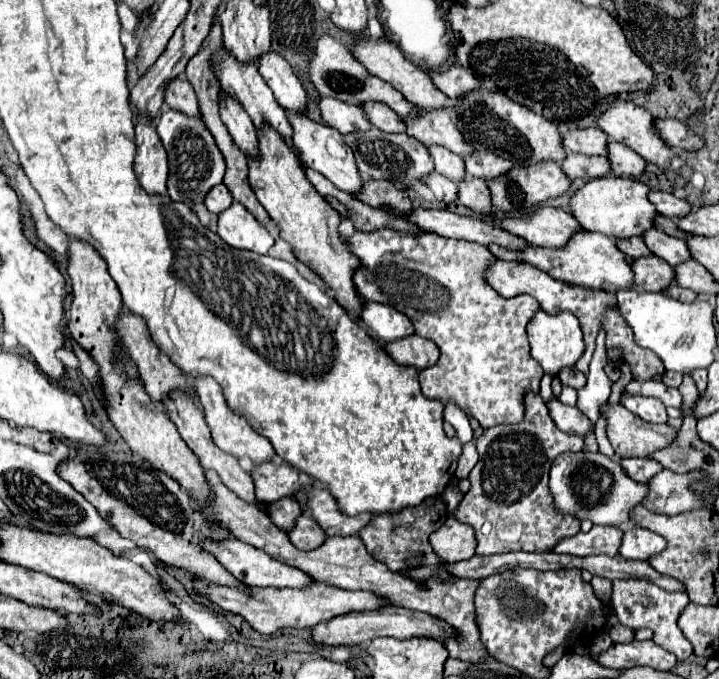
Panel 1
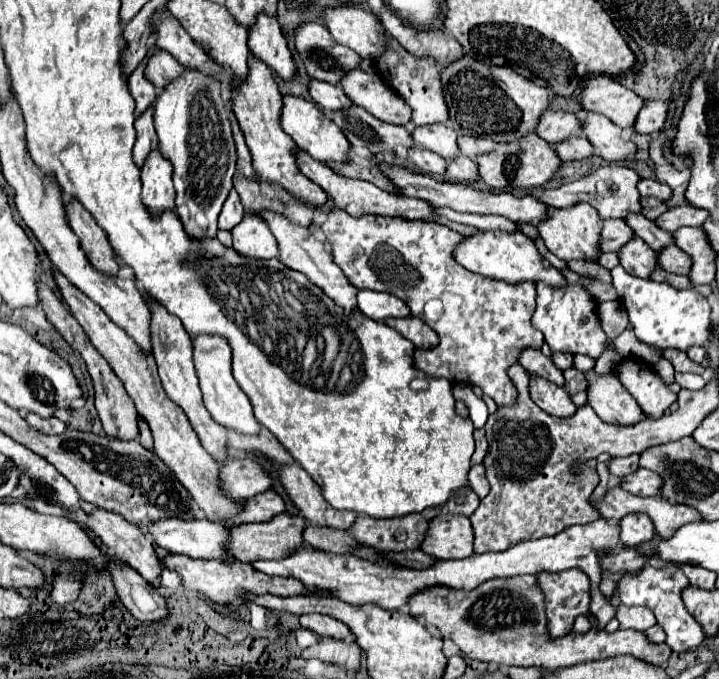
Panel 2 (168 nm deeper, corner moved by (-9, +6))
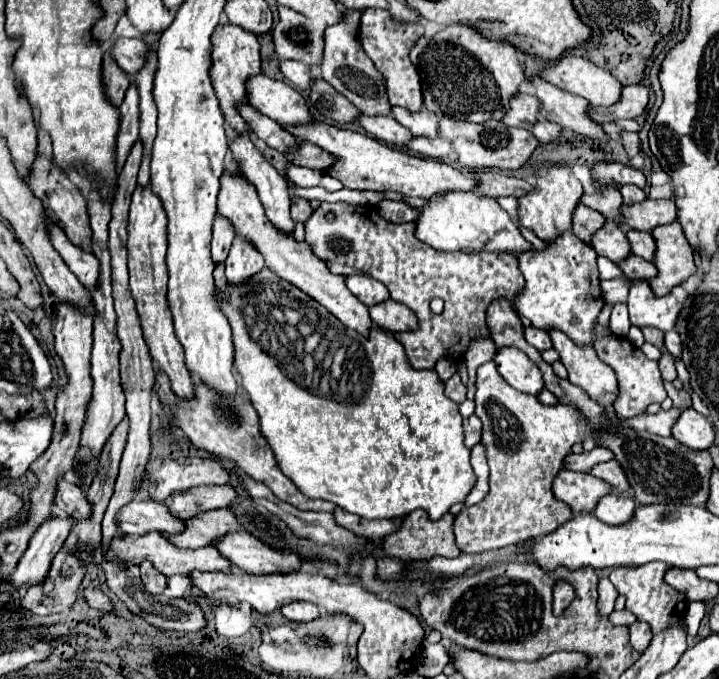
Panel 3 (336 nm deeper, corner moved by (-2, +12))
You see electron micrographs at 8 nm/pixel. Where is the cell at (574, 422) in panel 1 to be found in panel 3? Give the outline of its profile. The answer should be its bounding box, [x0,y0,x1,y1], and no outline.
[494,348,544,396]

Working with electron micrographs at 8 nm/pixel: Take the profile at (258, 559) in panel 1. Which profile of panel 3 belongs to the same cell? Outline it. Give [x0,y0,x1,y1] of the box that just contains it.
[118,500,184,536]

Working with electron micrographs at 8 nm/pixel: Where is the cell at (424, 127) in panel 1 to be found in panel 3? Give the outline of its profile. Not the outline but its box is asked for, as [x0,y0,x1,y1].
[362,8,424,112]

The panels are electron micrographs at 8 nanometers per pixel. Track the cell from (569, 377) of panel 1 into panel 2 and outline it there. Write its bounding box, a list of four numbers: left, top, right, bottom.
[551,352,573,370]

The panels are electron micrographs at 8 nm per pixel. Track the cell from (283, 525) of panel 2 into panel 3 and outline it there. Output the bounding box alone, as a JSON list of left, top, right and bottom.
[164,508,242,548]

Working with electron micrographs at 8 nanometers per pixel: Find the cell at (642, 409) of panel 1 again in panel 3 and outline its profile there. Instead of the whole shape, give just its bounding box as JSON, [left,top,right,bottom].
[594,304,666,418]

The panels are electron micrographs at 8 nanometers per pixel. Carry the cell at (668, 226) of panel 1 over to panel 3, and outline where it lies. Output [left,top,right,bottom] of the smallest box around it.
[620,184,648,204]

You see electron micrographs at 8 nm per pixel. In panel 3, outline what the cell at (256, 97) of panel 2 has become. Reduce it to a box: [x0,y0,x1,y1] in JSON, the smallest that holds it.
[212,24,262,134]

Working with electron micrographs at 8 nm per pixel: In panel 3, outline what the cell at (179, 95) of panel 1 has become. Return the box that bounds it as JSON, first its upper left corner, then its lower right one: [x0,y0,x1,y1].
[112,38,148,74]

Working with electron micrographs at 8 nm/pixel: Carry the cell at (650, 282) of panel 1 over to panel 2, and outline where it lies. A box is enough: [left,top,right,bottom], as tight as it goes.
[617,238,655,278]

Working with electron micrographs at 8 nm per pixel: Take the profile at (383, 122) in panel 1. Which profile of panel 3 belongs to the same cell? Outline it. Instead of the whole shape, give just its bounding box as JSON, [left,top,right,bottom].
[322,12,392,116]

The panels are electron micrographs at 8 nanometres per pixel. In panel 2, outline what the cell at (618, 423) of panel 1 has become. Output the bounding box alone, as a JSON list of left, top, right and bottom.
[585,370,645,424]

